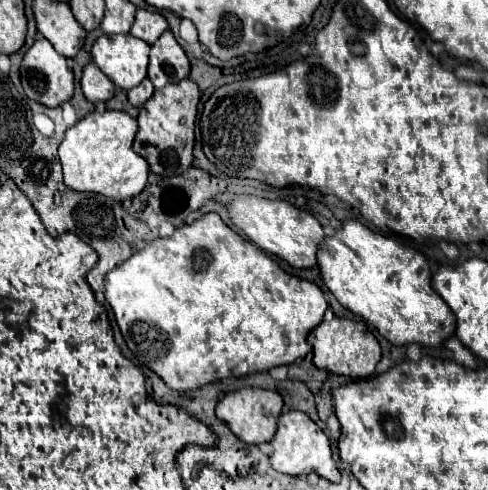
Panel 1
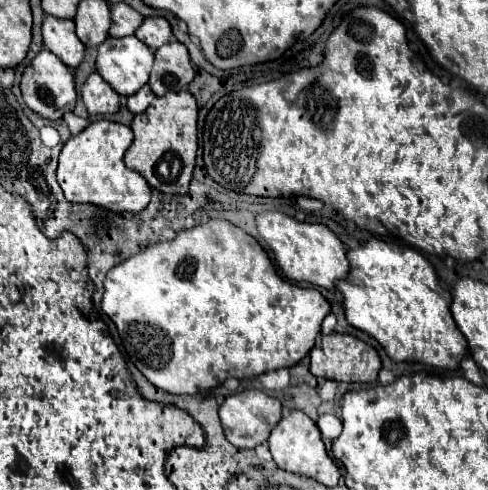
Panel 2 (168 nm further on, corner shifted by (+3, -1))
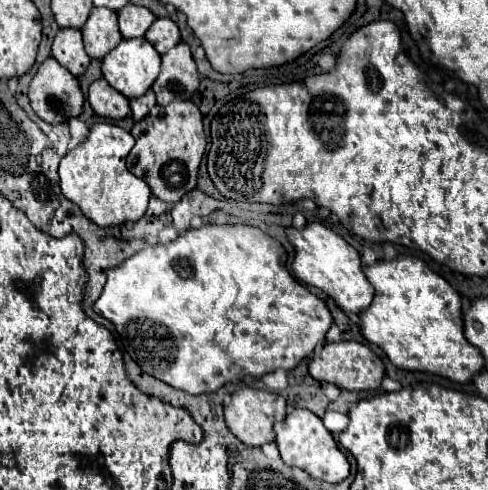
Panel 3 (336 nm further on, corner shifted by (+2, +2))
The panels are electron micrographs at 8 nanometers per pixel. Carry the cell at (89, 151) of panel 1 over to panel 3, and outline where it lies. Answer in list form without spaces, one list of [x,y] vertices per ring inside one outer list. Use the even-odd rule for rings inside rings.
[[[94,124],[90,136],[70,150],[58,168],[62,194],[80,206],[86,218],[102,228],[120,226],[124,222],[136,222],[148,208],[150,188],[142,178],[136,178],[126,168],[126,156],[134,146],[130,132],[114,124]]]

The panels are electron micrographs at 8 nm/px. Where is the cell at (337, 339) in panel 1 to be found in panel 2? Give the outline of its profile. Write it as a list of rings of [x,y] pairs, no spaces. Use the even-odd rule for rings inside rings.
[[[343,333],[321,335],[317,347],[309,353],[309,357],[311,357],[309,369],[315,377],[345,381],[345,383],[375,383],[377,373],[381,369],[381,359],[379,359],[379,353],[373,345],[365,343],[359,337],[343,335]]]

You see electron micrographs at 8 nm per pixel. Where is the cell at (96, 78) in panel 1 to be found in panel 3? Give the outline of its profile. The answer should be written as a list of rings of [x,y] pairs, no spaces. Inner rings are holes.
[[[104,78],[96,80],[90,86],[88,92],[88,102],[92,106],[92,110],[98,116],[104,118],[112,118],[112,120],[122,120],[130,114],[130,106],[128,106],[128,98],[122,96],[118,90],[114,90]]]

